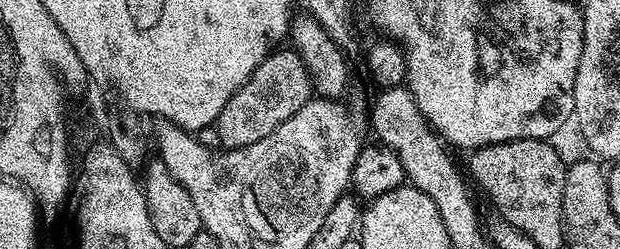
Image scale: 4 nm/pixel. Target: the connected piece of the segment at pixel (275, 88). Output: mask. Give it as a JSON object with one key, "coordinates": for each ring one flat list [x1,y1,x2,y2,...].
{"coordinates":[[293,49,282,50,271,52,219,113,214,131,224,149,241,149,264,139,313,98,312,77,304,60]]}

